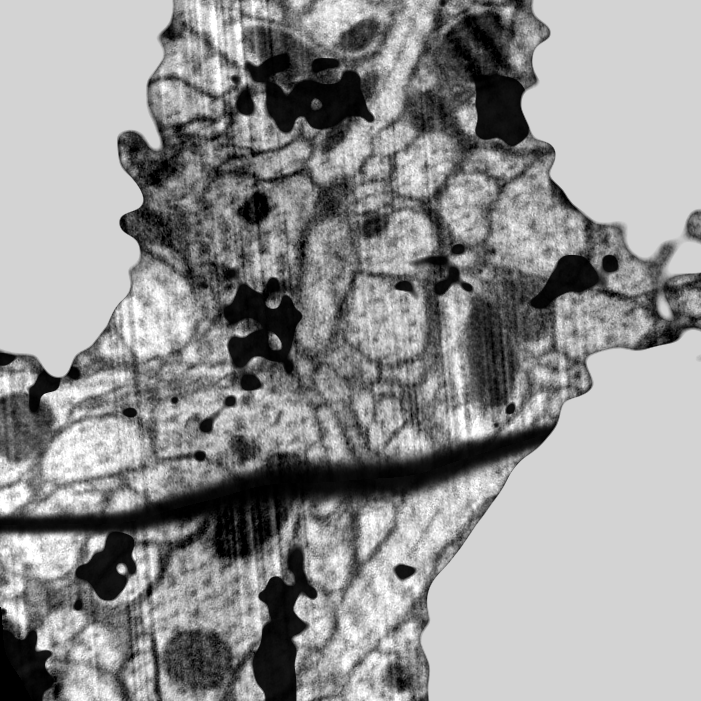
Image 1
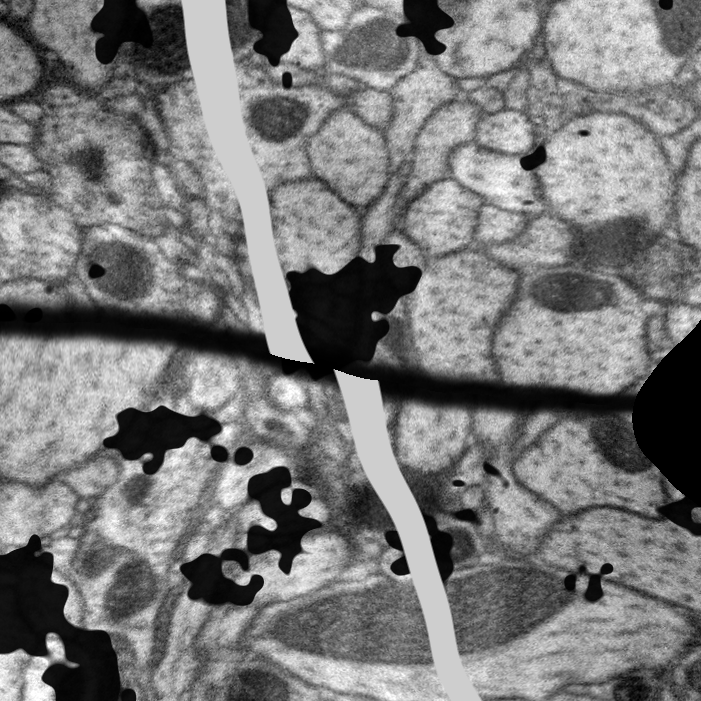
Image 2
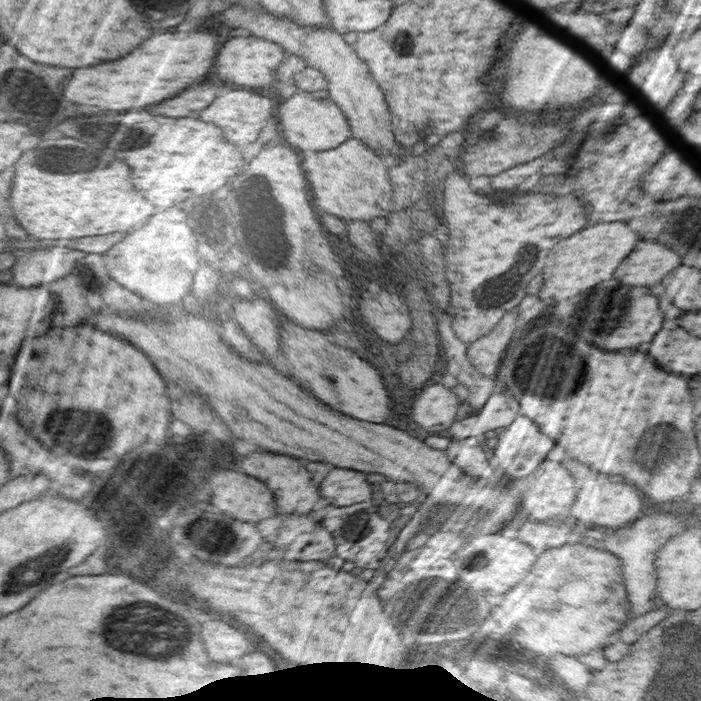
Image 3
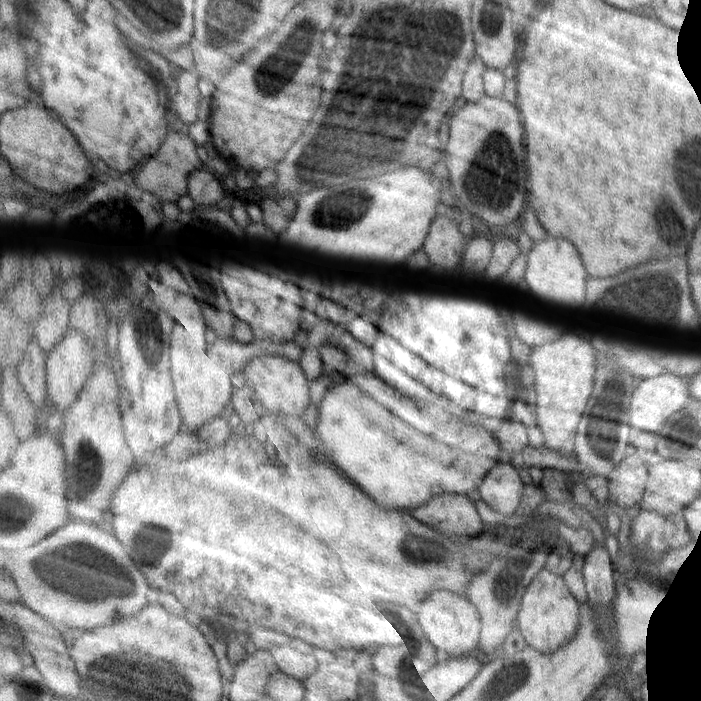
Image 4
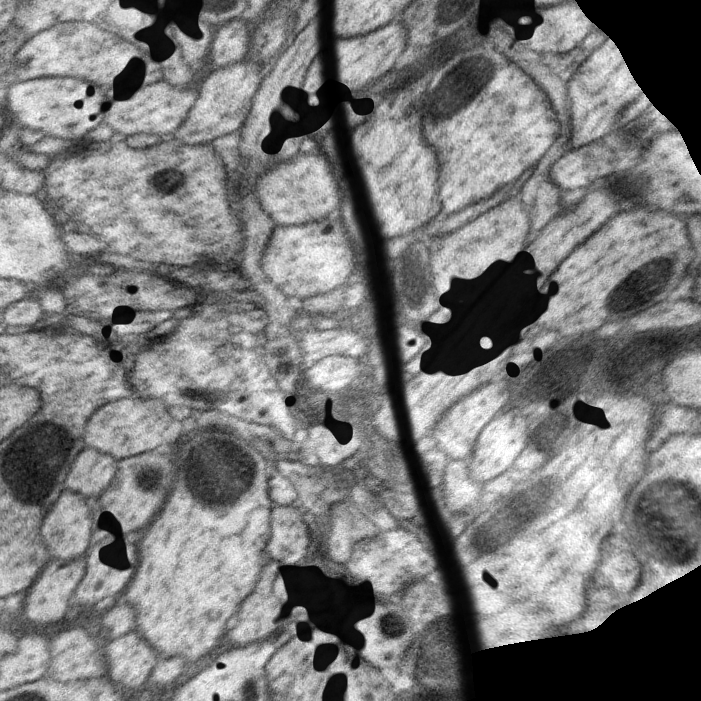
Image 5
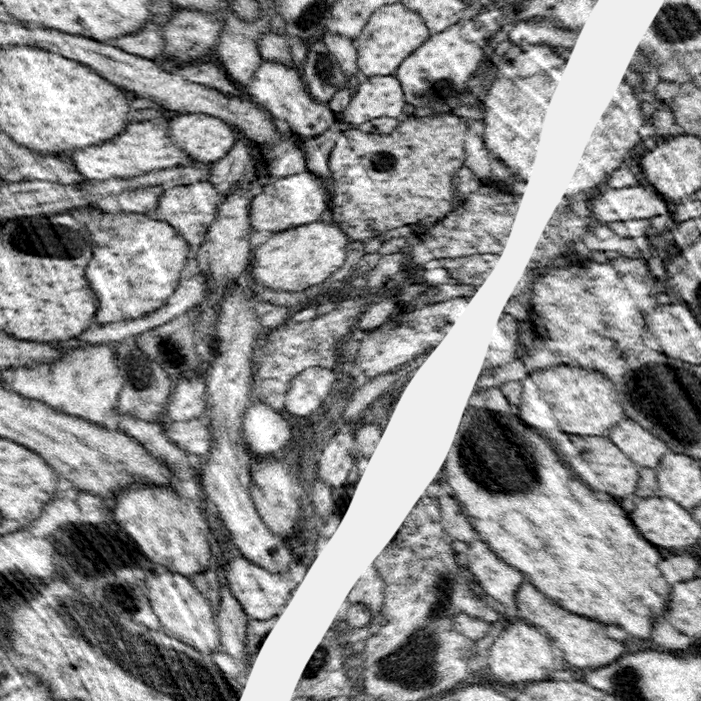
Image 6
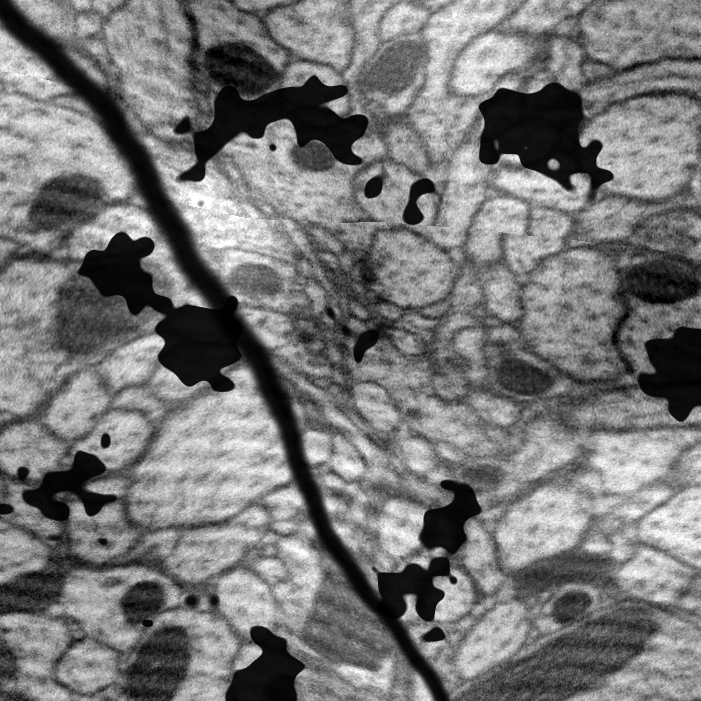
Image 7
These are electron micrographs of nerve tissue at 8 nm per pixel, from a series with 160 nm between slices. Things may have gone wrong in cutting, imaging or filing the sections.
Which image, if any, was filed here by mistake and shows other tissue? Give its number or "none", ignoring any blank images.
4

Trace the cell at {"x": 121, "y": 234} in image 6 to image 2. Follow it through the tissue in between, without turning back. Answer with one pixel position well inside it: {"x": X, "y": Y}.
{"x": 452, "y": 307}

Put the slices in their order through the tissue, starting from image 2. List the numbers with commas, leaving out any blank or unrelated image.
2, 7, 6, 5, 3, 1

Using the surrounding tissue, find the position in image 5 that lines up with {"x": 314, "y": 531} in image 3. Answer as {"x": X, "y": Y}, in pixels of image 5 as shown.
{"x": 460, "y": 501}

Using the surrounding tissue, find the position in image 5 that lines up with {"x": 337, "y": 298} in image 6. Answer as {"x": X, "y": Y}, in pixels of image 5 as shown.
{"x": 279, "y": 310}

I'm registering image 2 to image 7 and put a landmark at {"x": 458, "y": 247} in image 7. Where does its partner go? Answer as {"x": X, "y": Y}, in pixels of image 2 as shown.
{"x": 366, "y": 218}

